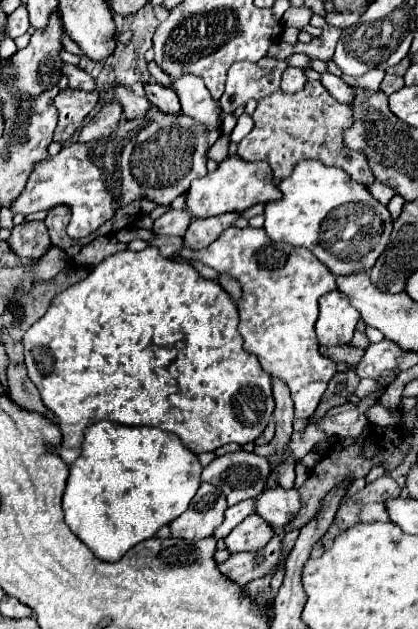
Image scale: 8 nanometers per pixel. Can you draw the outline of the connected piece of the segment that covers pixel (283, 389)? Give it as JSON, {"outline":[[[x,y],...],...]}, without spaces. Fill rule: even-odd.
{"outline":[[[273,380],[273,398],[275,400],[275,409],[273,420],[276,424],[276,432],[270,443],[265,445],[256,445],[256,455],[267,457],[275,450],[281,450],[285,447],[285,442],[289,440],[289,434],[293,432],[293,400],[289,394],[289,388],[283,380]]]}

